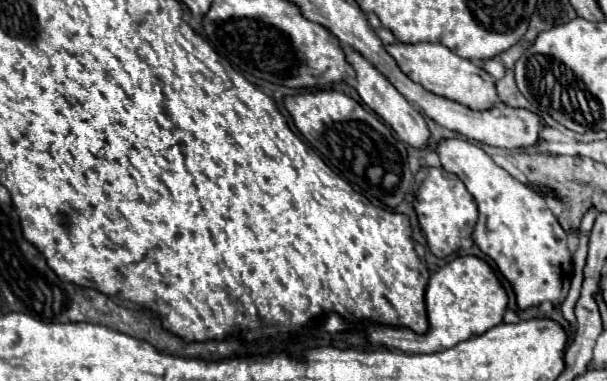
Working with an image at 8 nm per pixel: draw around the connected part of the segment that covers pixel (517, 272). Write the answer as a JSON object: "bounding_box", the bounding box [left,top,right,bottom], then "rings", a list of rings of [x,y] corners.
{"bounding_box":[436,138,572,308],"rings":[[[464,138],[442,140],[436,152],[442,166],[456,174],[474,196],[478,204],[478,222],[472,234],[474,242],[510,280],[518,308],[538,306],[544,300],[560,304],[570,288],[572,260],[566,246],[566,232],[546,206],[544,196],[510,176],[480,146]]]}

